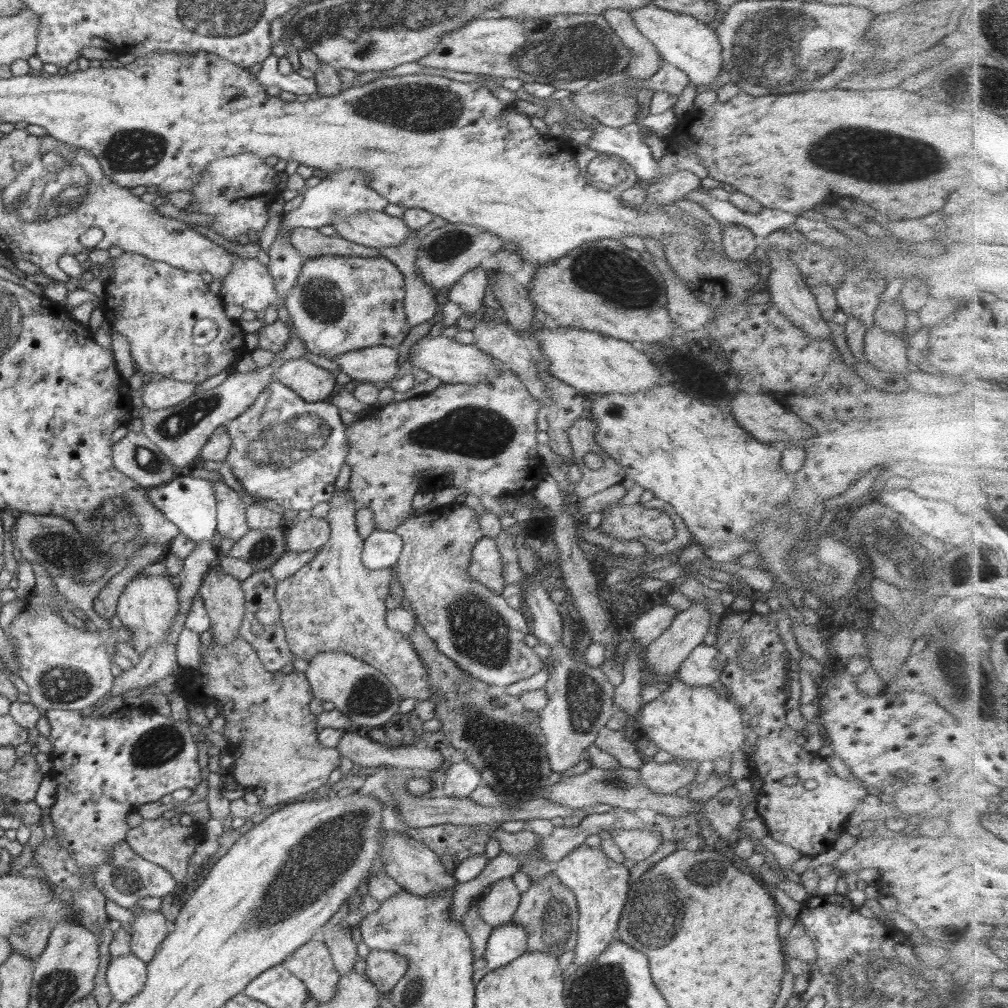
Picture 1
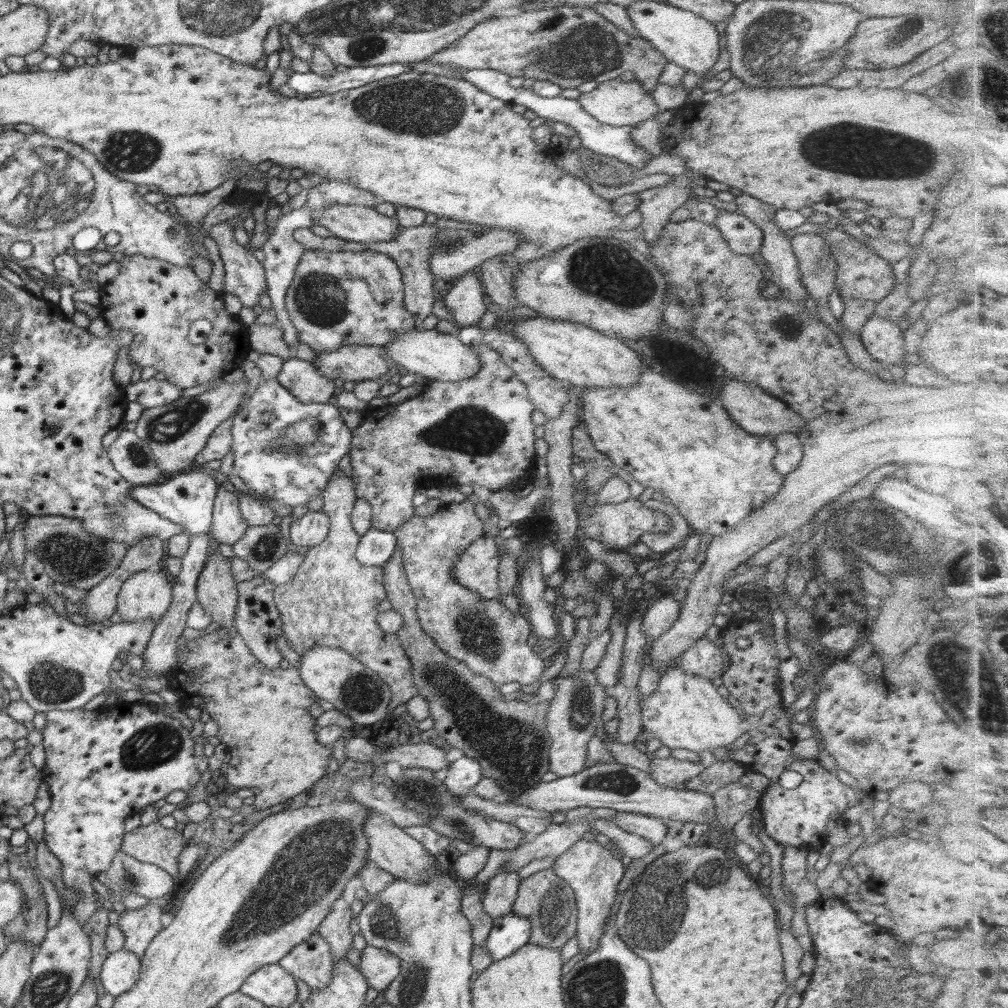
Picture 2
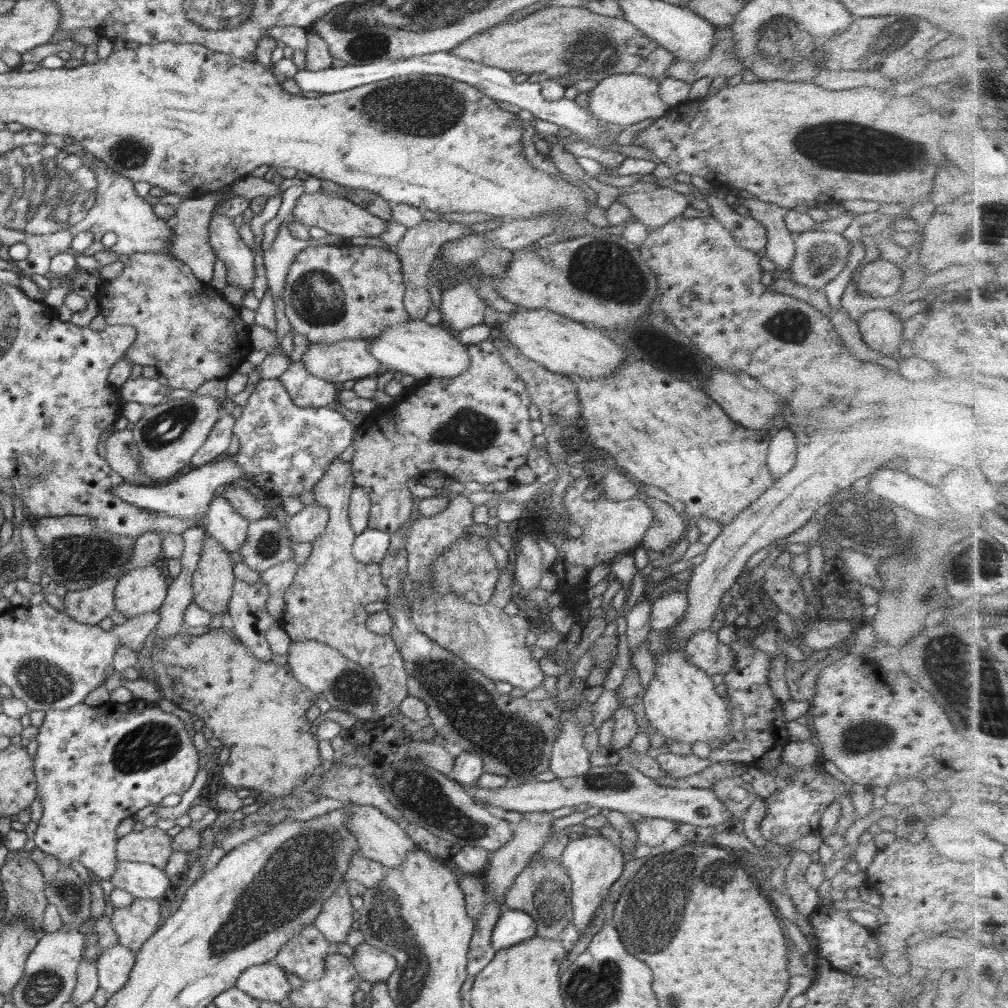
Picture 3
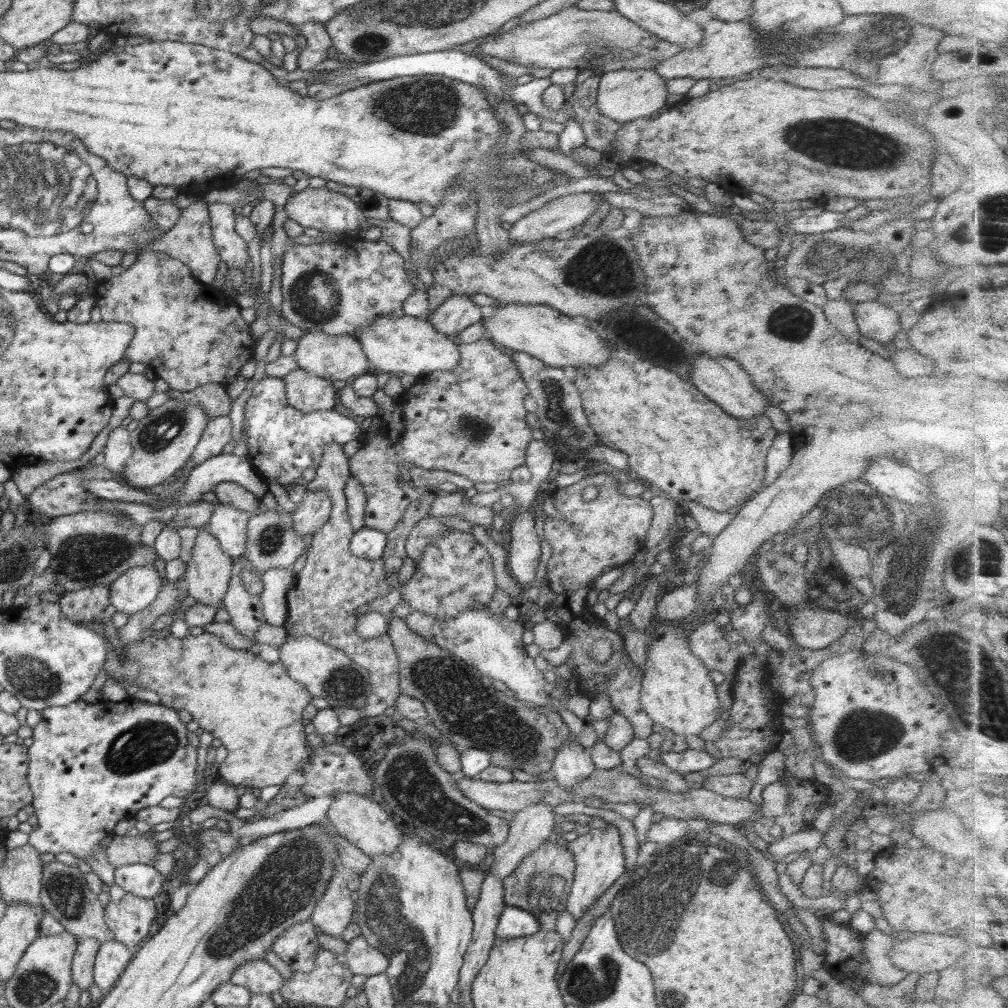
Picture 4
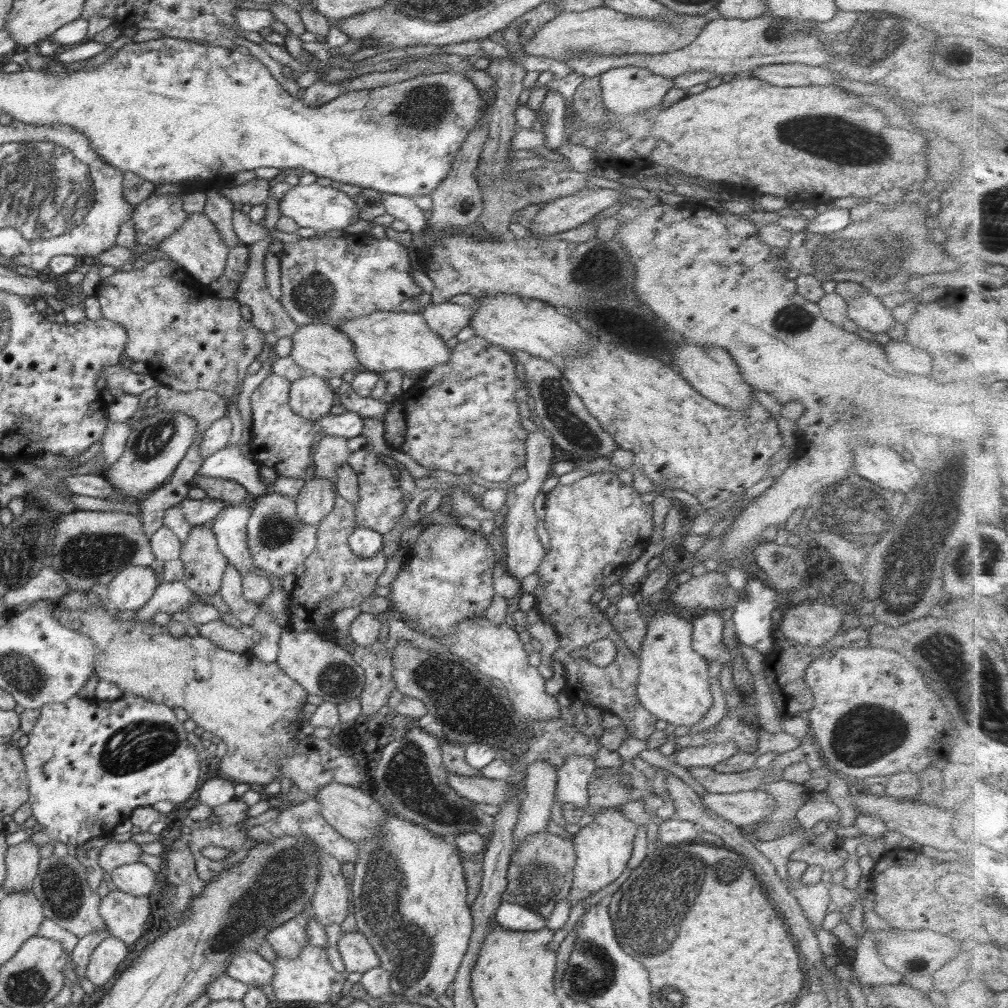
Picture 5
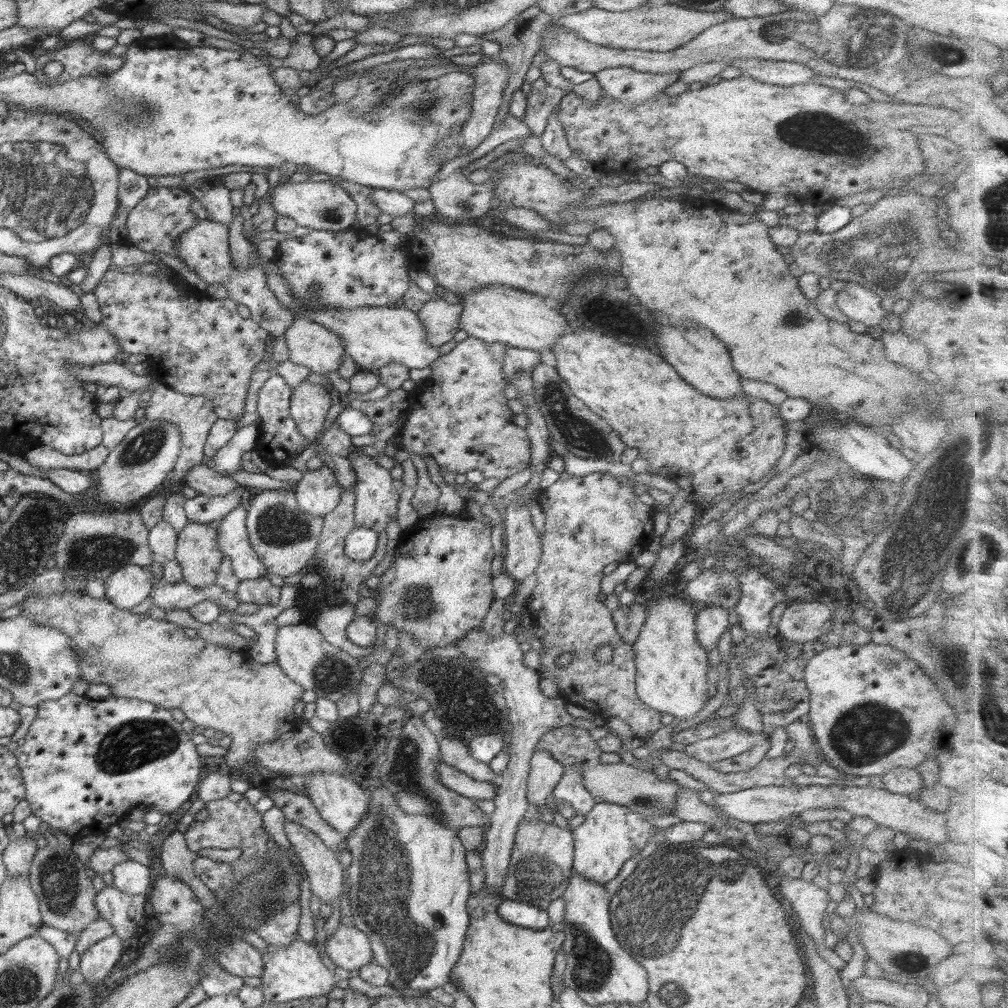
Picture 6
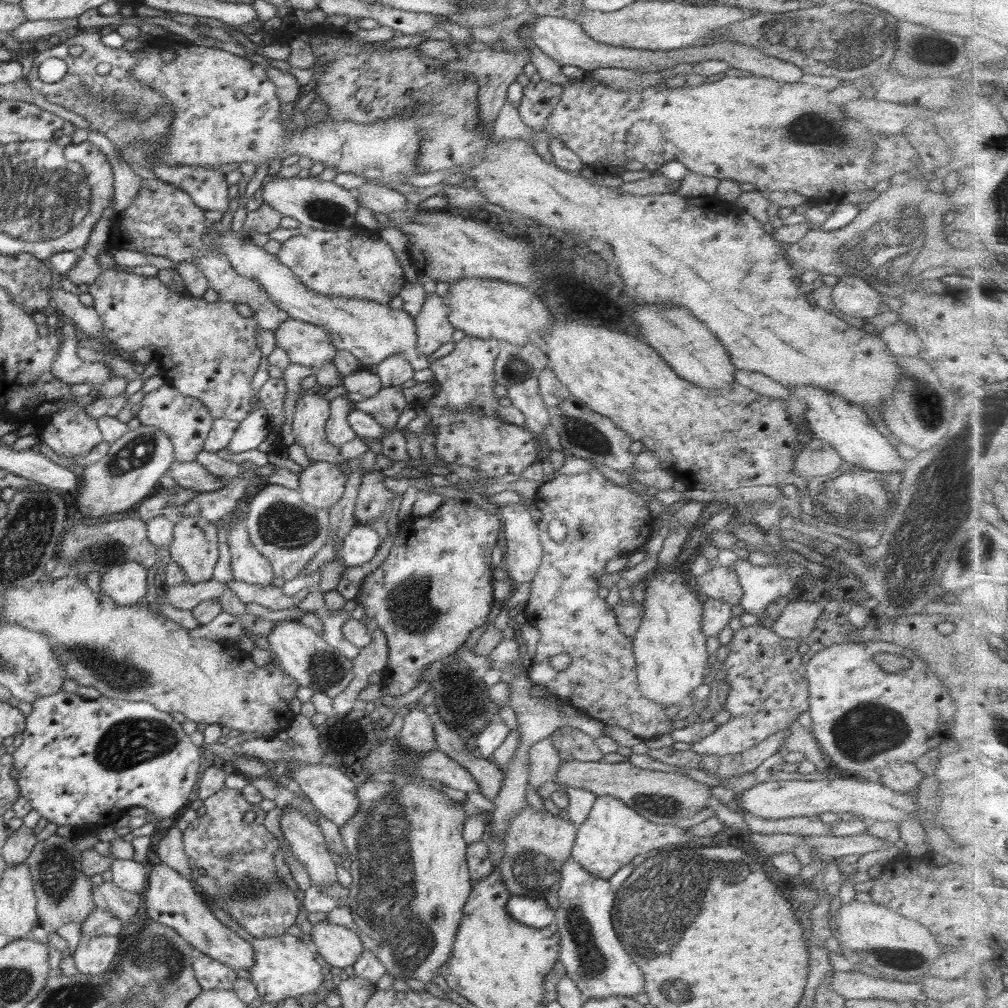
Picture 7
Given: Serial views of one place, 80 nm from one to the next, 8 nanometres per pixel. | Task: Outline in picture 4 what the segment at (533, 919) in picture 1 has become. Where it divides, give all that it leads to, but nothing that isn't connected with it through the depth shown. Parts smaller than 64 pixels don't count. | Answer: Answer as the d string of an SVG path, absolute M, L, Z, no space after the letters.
M550 837L544 844L529 852L511 876L503 880L504 902L533 914L543 931L554 931L558 915L566 909L574 873L575 862L569 848Z

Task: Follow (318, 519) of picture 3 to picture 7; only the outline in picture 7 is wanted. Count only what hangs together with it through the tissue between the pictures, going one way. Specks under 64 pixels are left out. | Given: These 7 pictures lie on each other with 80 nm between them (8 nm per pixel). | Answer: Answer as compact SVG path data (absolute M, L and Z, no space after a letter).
M313 461L299 473L298 492L304 504L316 510L326 510L342 499L347 480L340 465Z

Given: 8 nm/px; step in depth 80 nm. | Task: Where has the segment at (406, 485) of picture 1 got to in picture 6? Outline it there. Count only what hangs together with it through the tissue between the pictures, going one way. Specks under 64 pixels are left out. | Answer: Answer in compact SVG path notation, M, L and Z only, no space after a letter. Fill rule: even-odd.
M468 335L468 338L457 342L457 345L445 355L440 355L438 360L435 360L430 364L432 370L431 377L422 384L416 385L412 391L407 395L408 406L406 408L406 414L408 418L403 425L401 434L403 437L403 450L407 452L414 451L419 454L424 460L424 454L430 454L434 458L434 462L437 462L440 469L443 471L449 471L453 473L468 474L470 471L480 472L486 479L496 478L498 480L506 480L511 477L512 474L520 473L529 468L531 464L531 440L525 428L516 426L511 423L511 416L514 414L508 407L508 399L502 395L502 390L508 386L509 382L504 378L502 374L503 358L505 350L508 346L502 343L487 343L474 336ZM352 450L347 459L351 462L356 474L354 492L356 496L356 501L354 502L356 527L366 527L374 530L376 533L380 533L397 516L400 492L392 486L391 482L393 479L390 478L390 472L377 465L371 456Z

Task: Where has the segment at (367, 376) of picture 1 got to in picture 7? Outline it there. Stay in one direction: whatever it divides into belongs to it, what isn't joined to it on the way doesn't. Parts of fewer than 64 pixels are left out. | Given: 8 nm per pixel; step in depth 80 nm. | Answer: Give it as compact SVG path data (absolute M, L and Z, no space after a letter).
M288 319L276 327L275 334L278 348L288 353L292 363L317 370L332 363L336 348L328 333L315 324L298 319Z

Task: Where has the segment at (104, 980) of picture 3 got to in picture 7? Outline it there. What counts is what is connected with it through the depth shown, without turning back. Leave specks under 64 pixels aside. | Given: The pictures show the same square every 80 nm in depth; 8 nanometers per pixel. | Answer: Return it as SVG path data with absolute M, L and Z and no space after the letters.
M82 935L73 957L78 972L88 974L88 976L96 976L96 974L111 970L116 963L119 941L119 937L116 935L102 935L92 938Z

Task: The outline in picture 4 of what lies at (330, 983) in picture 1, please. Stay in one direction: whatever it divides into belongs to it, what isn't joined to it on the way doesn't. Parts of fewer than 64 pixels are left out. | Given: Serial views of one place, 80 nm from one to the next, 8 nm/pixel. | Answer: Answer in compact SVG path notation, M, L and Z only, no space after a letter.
M311 919L289 926L272 943L272 951L290 969L310 974L316 968L316 952L324 950L316 939L317 928Z

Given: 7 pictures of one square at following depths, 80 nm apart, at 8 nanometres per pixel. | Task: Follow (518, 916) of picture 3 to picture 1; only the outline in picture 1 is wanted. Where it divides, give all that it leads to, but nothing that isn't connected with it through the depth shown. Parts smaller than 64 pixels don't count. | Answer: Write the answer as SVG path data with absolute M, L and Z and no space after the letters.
M516 921L493 928L484 955L486 969L492 972L502 968L527 950L527 932Z

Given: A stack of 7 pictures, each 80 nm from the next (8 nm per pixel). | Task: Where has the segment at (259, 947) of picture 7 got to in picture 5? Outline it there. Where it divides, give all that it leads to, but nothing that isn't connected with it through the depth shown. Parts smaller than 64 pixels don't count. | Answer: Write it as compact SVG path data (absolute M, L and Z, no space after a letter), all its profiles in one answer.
M309 945L298 953L296 960L280 958L274 962L274 980L272 980L272 990L276 1001L281 1002L316 1002L316 1004L326 1004L331 1002L331 998L342 994L344 984L348 977L335 971L324 948Z

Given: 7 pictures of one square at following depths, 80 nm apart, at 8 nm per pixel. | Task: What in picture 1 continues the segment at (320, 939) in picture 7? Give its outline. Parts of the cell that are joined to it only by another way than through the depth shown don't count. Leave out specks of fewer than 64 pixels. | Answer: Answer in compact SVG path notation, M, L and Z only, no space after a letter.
M371 950L366 958L366 976L382 994L394 990L408 968L408 959L396 952Z

